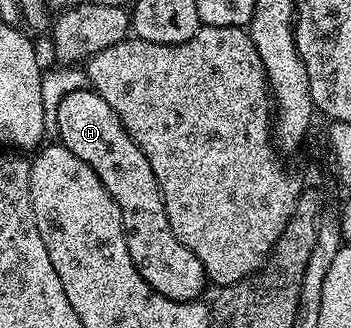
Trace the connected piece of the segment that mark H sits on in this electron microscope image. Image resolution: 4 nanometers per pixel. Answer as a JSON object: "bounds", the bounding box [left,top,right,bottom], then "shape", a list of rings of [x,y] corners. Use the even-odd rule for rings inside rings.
{"bounds":[55,88,205,302],"shape":[[[91,88],[69,92],[57,110],[55,128],[62,146],[69,148],[77,160],[85,160],[85,164],[97,172],[101,184],[105,184],[109,196],[119,205],[123,226],[127,230],[129,256],[143,279],[167,298],[178,302],[198,299],[202,295],[199,293],[203,290],[203,278],[205,282],[203,261],[172,236],[167,225],[163,191],[151,167],[152,159],[147,158],[131,139],[104,95]]]}

